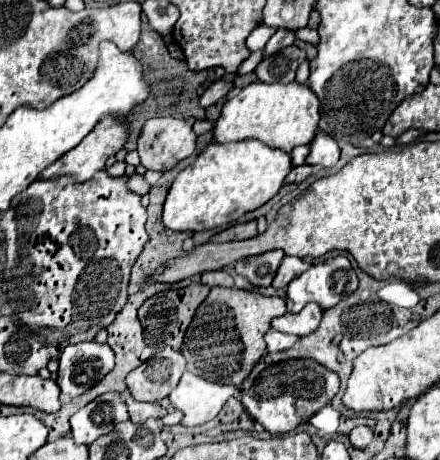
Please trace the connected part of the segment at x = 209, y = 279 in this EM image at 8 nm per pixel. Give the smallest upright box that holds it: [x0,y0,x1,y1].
[200,271,234,287]

